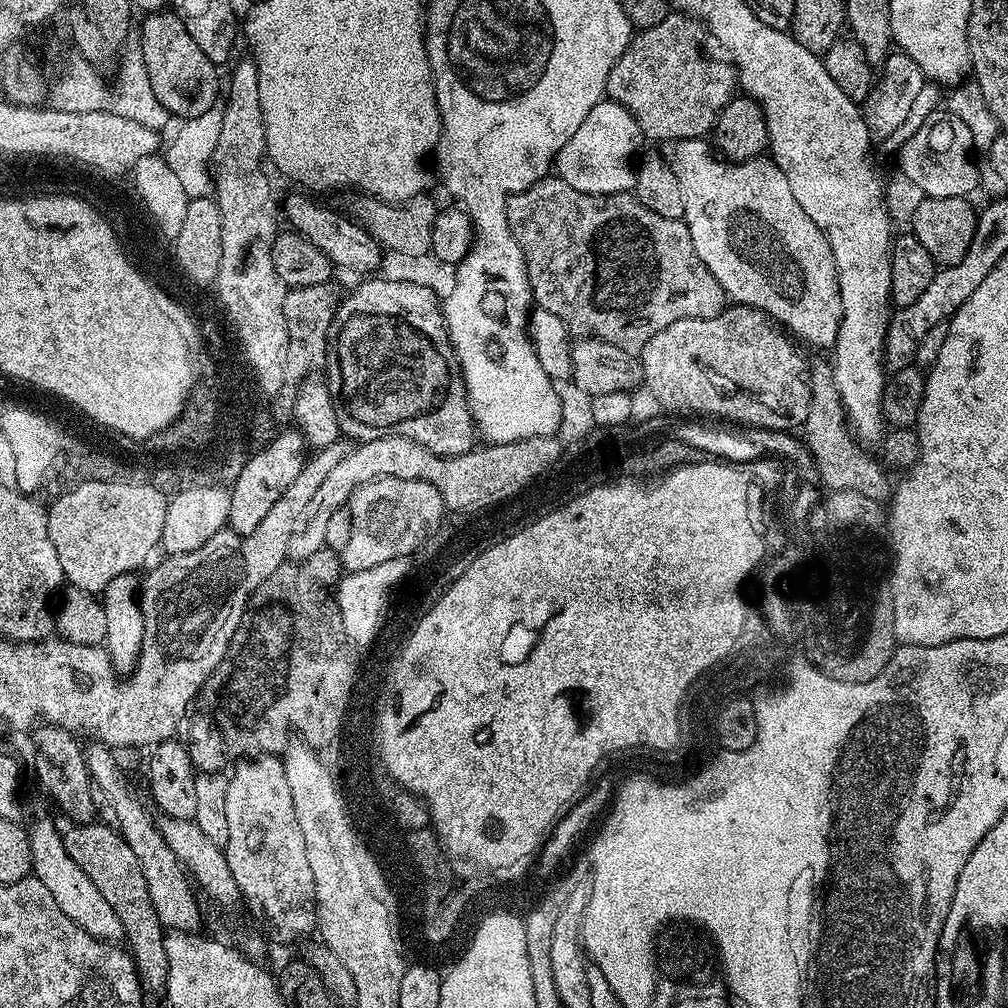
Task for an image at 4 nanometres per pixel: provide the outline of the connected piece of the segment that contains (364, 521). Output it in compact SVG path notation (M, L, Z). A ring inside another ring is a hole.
M379 476L377 480L371 480L363 484L361 488L356 488L346 506L350 510L352 525L350 526L350 542L346 542L344 549L338 553L344 572L370 570L372 566L378 566L378 562L390 562L390 558L402 555L403 552L412 548L424 532L429 533L430 530L434 530L446 515L443 496L432 491L430 482L389 476Z

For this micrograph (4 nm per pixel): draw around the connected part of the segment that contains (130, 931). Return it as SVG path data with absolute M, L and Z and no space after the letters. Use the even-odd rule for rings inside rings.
M103 822L72 824L68 829L63 829L62 835L66 854L70 854L70 858L82 866L82 870L86 870L86 878L98 886L98 894L102 894L102 898L114 906L114 914L118 914L124 927L123 939L128 940L127 947L136 963L136 973L140 977L143 991L148 994L163 993L168 987L168 963L164 945L166 929L154 910L154 902L150 902L150 890L134 850L126 846L115 827Z

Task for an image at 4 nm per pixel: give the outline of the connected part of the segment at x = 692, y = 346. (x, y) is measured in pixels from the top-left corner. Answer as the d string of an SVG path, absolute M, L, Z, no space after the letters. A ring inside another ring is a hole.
M736 304L725 307L720 316L686 318L666 326L666 330L658 330L639 352L638 359L643 383L649 383L660 400L672 408L697 408L705 416L735 416L758 423L761 428L787 431L803 426L812 409L809 361L791 342L789 333L777 327L762 310Z

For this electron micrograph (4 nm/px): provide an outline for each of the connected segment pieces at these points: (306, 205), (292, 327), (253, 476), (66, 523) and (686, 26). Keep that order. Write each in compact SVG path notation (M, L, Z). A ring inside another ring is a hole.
M288 196L285 200L283 198L282 216L292 223L289 224L291 231L298 232L310 242L314 242L314 246L318 246L318 250L322 250L322 254L330 258L332 265L337 269L345 268L348 272L357 272L357 277L364 278L375 273L372 271L383 262L384 256L386 257L385 249L381 248L363 224L351 215L343 216L332 208L323 208L318 201L311 200L308 196Z
M331 283L318 286L302 286L301 288L288 288L284 294L284 313L286 314L286 326L288 327L288 345L284 355L284 384L281 386L275 406L279 409L279 417L286 418L287 410L296 402L296 394L301 384L317 371L316 367L323 365L328 358L328 346L332 330L332 320L336 317L338 307L338 295L332 289Z
M299 430L291 431L280 433L277 431L265 447L258 450L246 462L242 472L238 473L236 480L230 484L232 497L230 498L227 527L239 536L245 536L258 530L262 518L266 518L266 514L270 514L274 502L278 502L278 498L282 498L282 494L286 494L290 482L294 482L294 478L298 478L298 474L302 470L306 459L306 441Z
M88 484L88 487L80 488L80 491L73 492L72 495L62 495L50 504L47 509L48 529L50 530L50 542L54 542L54 550L58 550L58 559L62 561L62 570L64 571L64 579L69 585L83 592L91 592L93 594L103 593L106 586L110 586L113 578L118 578L118 574L126 572L136 572L139 564L151 554L157 551L160 543L160 535L162 534L162 526L166 518L166 510L168 509L168 500L159 487L150 485L146 488L125 487L124 485L108 485L108 484Z
M672 10L669 11L666 18L662 18L662 22L658 22L658 26L650 26L637 31L633 35L630 47L622 54L622 58L618 58L618 62L614 62L614 70L610 70L610 78L608 79L607 99L618 102L626 110L630 110L630 114L638 122L640 135L645 141L668 140L667 142L675 142L677 140L698 140L707 137L715 129L716 120L720 117L722 109L737 95L738 77L735 67L727 59L724 59L725 61L715 60L714 57L708 56L707 50L704 49L704 36L706 40L706 29L700 21L694 19L693 16L685 16L679 10Z

